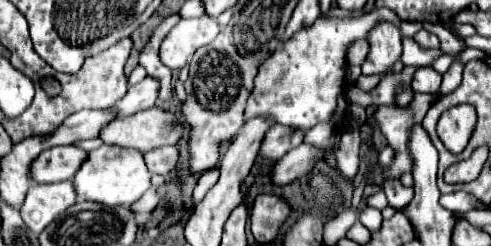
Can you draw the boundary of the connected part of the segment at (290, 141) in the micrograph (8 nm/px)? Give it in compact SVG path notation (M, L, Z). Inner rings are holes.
M275 125L271 129L267 129L261 147L259 147L259 155L267 157L267 159L281 159L289 149L295 149L303 143L303 133L289 129L289 127L281 127Z

